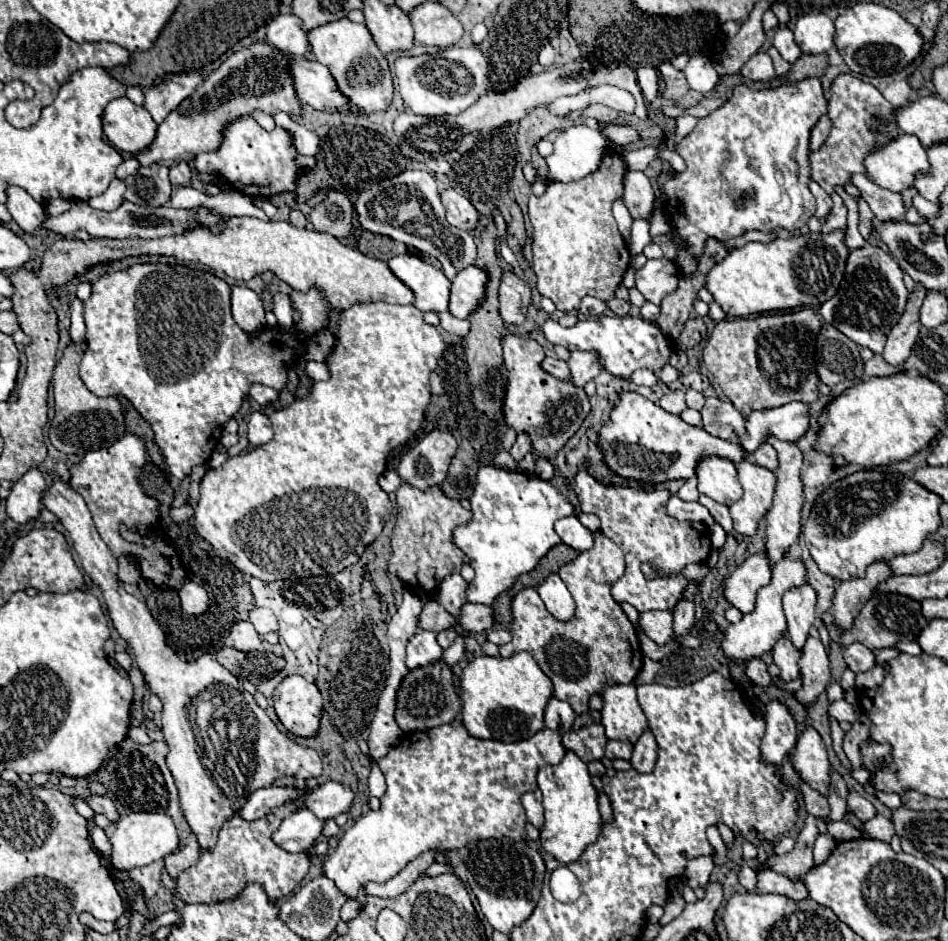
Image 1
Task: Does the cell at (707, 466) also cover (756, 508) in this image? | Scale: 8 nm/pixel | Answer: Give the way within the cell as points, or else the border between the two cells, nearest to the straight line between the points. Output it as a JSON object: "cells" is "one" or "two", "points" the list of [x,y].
{"cells":"two","points":[[729,506],[732,505],[732,503],[739,501],[743,495],[743,489],[741,488],[741,483],[738,479],[735,464]]}

